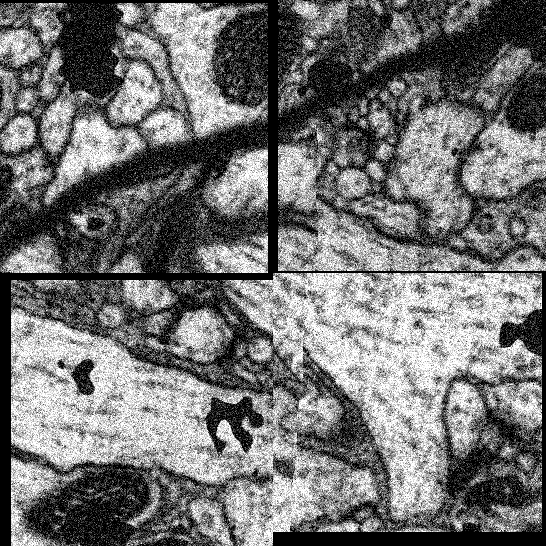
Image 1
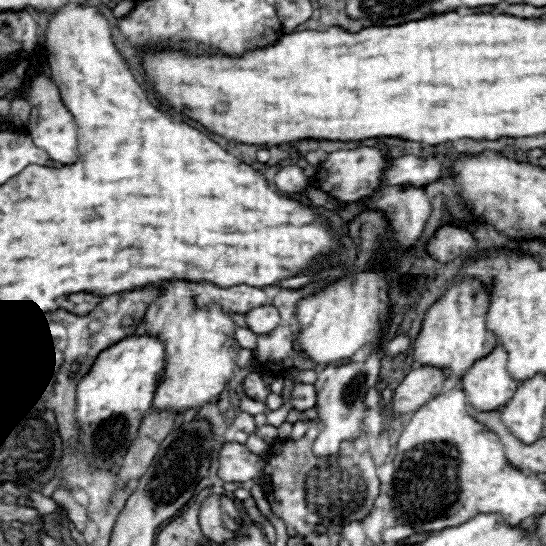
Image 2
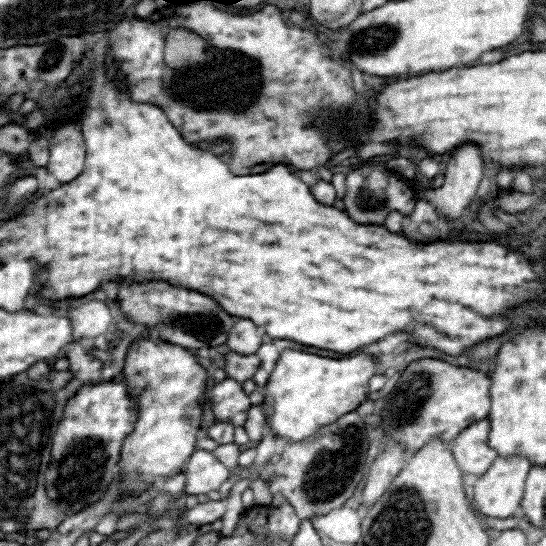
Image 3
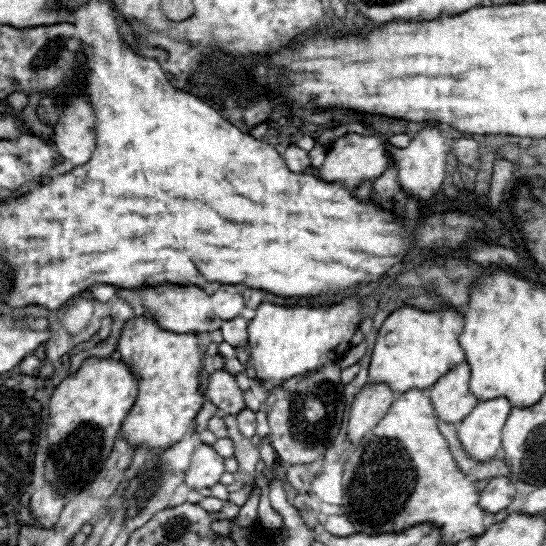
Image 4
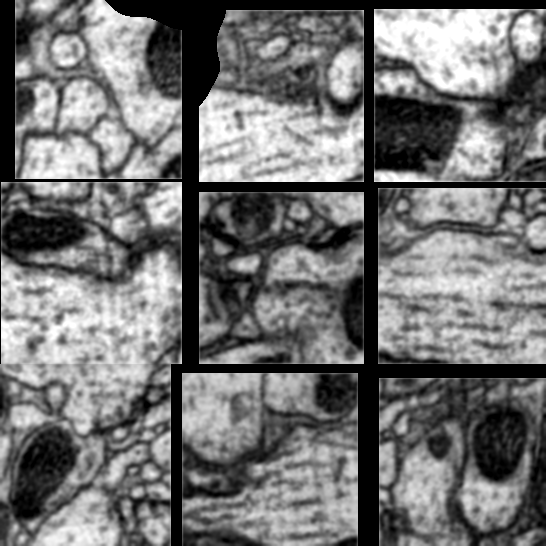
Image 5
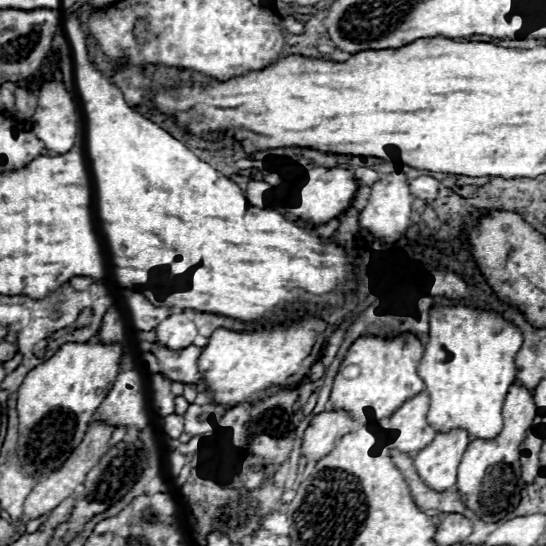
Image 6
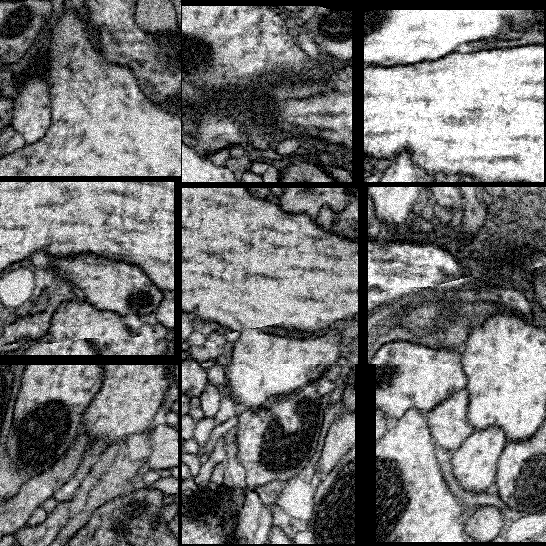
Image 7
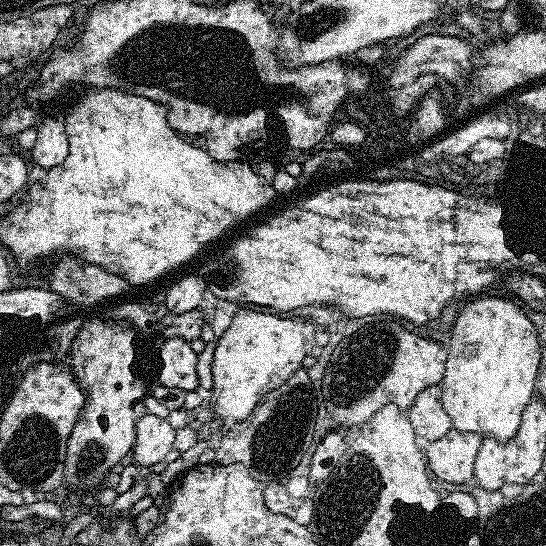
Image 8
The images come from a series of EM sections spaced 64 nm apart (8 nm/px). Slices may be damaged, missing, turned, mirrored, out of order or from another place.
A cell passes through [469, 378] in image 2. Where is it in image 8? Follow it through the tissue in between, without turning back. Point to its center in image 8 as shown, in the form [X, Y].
[431, 423]

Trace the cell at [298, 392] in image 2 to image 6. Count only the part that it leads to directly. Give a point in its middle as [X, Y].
[201, 419]

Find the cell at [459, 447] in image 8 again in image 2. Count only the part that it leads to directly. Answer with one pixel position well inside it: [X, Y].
[523, 416]

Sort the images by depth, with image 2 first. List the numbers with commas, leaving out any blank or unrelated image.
2, 1, 6, 4, 7, 3, 5, 8

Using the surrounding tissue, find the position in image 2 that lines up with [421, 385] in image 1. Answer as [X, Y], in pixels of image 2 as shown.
[103, 143]

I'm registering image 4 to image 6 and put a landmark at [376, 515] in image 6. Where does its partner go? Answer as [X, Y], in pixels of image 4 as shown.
[426, 479]

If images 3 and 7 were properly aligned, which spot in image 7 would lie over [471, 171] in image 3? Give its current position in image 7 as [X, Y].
[409, 170]

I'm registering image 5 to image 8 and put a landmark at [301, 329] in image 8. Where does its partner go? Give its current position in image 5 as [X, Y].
[425, 211]

